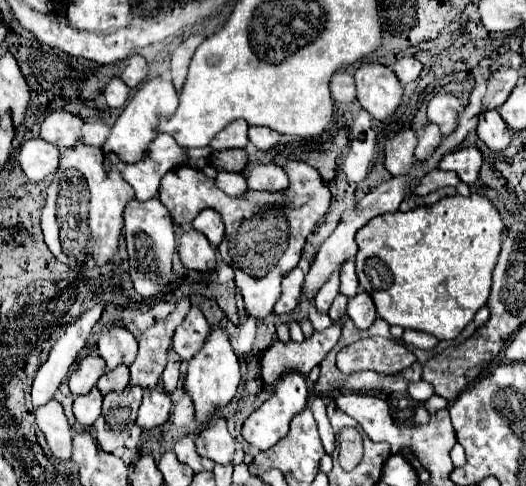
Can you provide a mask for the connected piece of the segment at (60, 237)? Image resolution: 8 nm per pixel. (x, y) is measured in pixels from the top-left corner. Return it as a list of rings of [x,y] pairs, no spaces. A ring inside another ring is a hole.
[[[79,139],[75,147],[69,147],[61,153],[59,159],[59,169],[53,175],[53,181],[47,187],[45,195],[45,207],[41,211],[41,229],[45,235],[45,243],[51,249],[51,253],[65,265],[75,267],[75,265],[85,265],[85,267],[97,267],[105,265],[113,253],[117,251],[117,241],[123,229],[123,209],[129,199],[133,199],[133,191],[127,181],[119,175],[115,169],[119,157],[113,153],[105,153],[101,147],[87,145]],[[105,159],[111,163],[111,169],[105,169]]]

